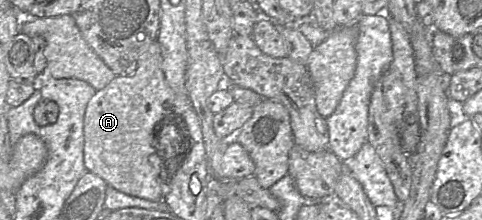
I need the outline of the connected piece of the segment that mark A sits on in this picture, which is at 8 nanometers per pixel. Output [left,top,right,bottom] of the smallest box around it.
[84,40,174,201]

